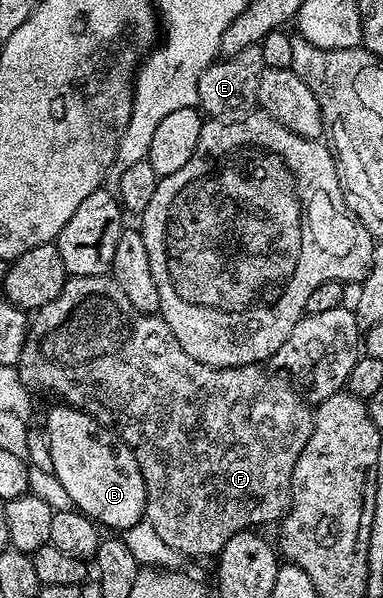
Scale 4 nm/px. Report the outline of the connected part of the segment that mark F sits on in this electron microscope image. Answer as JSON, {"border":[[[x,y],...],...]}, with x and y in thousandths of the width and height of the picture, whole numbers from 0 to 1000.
{"border":[[[287,458],[178,465],[175,475],[128,503],[128,510],[102,515],[78,528],[65,564],[65,584],[55,584],[55,597],[44,609],[50,635],[63,647],[89,651],[104,647],[112,654],[136,654],[146,669],[162,671],[178,681],[196,681],[225,694],[256,704],[266,714],[287,714],[334,747],[350,753],[358,778],[368,784],[368,798],[379,804],[384,826],[381,873],[410,885],[410,898],[441,911],[473,931],[488,928],[569,930],[574,918],[608,898],[632,888],[653,888],[692,875],[728,875],[747,861],[760,844],[760,799],[775,778],[775,764],[786,751],[796,751],[796,737],[812,729],[817,687],[796,672],[794,662],[747,632],[697,627],[700,615],[687,610],[653,614],[548,614],[483,590],[473,584],[473,570],[452,564],[452,550],[428,537],[423,527],[407,523],[381,527],[352,520],[326,497],[316,477],[290,465]]]}

